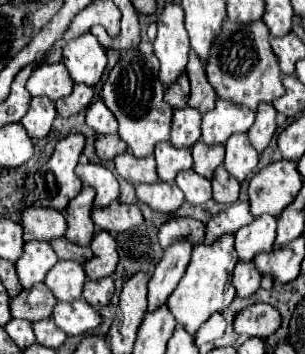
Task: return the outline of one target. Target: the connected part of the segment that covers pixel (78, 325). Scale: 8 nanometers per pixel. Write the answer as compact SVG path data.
M75 300L73 304L57 302L53 310L53 320L67 336L89 334L97 330L103 322L103 318L85 300Z

